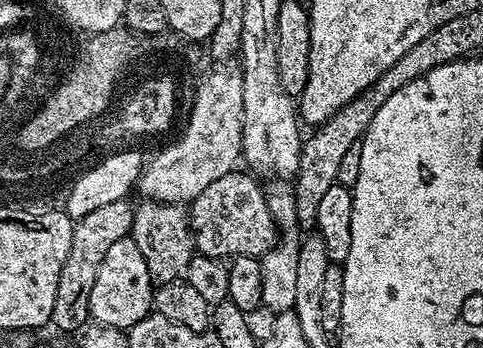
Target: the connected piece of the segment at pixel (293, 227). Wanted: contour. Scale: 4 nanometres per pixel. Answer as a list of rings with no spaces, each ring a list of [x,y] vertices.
[[[272,179],[266,183],[264,187],[266,204],[269,212],[274,219],[278,229],[278,241],[274,247],[269,249],[260,257],[261,264],[261,298],[264,309],[270,309],[270,313],[283,313],[287,310],[292,310],[295,307],[297,294],[297,271],[298,257],[300,256],[300,244],[302,242],[301,227],[297,220],[296,198],[294,187],[284,179]]]

